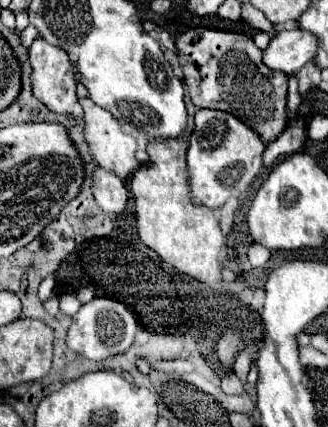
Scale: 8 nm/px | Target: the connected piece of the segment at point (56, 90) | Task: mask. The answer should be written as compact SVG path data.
M35 38L35 42L29 48L29 64L33 68L31 74L31 82L33 82L33 94L37 98L41 98L41 102L51 110L51 112L59 112L59 114L73 114L75 118L83 117L83 108L77 100L75 94L75 74L71 70L67 52L63 52L61 48L55 48L51 44L47 44L43 38Z

